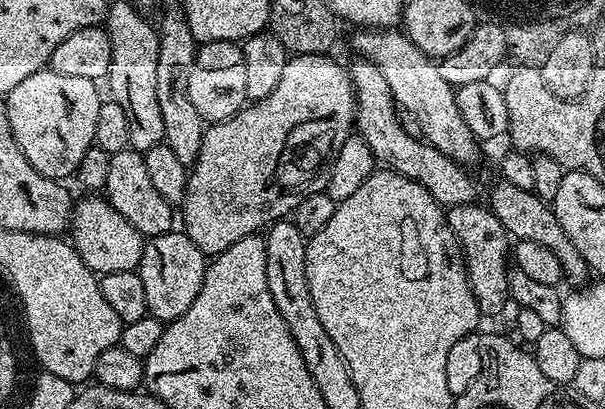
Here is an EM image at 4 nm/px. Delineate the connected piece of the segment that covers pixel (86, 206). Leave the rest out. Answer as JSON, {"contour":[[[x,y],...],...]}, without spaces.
{"contour":[[[83,196],[74,203],[71,212],[71,225],[69,227],[69,241],[75,247],[75,251],[85,260],[85,264],[96,276],[102,276],[109,272],[138,271],[139,261],[143,255],[142,234],[121,216],[103,196]]]}

